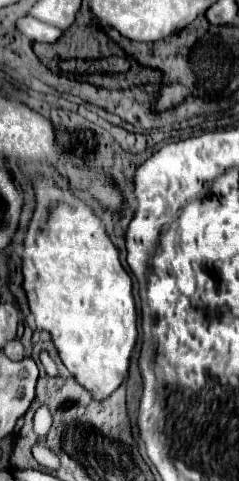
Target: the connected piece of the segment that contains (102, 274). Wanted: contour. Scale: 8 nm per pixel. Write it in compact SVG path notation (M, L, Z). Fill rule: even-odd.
M42 178L36 188L36 216L24 240L24 290L28 306L38 330L48 330L54 346L70 374L82 384L94 400L106 400L130 374L130 360L138 338L138 314L132 294L132 278L118 258L116 246L104 232L104 224L94 216L92 208L78 200L72 192L60 190L48 178Z

